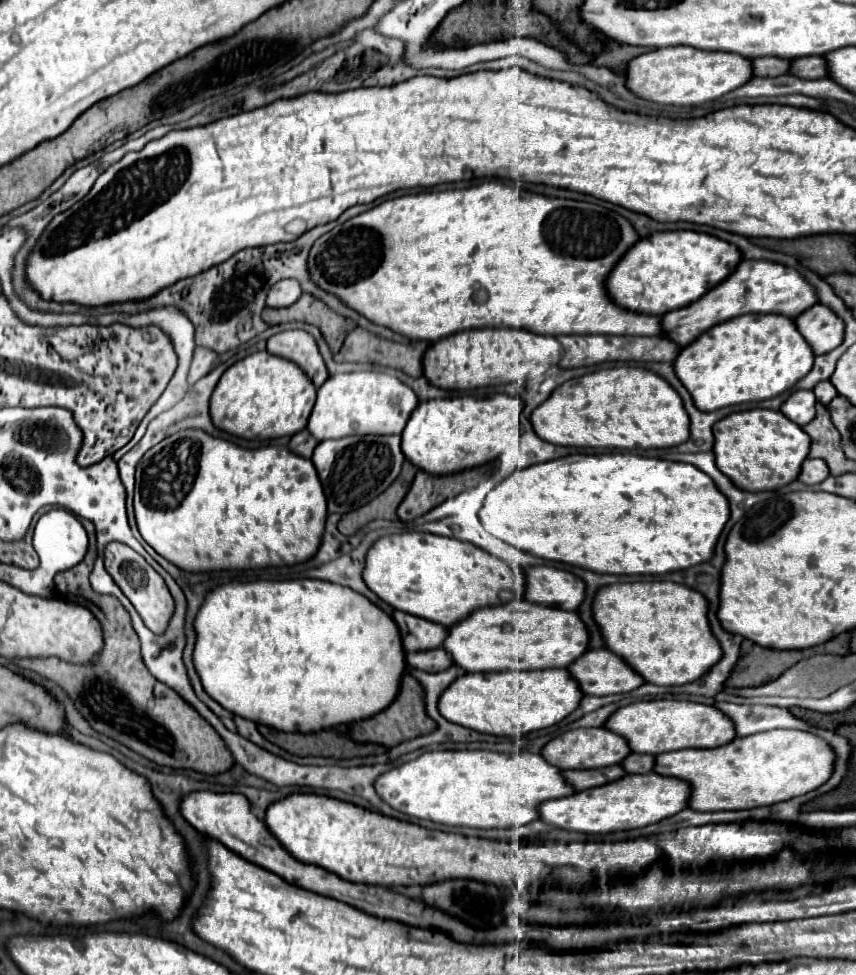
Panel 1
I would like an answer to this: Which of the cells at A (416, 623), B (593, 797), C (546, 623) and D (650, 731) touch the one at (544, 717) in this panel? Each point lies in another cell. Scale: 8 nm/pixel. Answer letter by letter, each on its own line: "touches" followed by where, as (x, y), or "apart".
A: apart
B: apart
C: touches (521, 670)
D: apart

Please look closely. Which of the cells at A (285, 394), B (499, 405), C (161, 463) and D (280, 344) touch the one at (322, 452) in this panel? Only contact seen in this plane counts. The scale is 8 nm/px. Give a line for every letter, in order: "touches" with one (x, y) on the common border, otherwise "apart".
A: apart
B: touches (401, 448)
C: touches (321, 483)
D: apart

